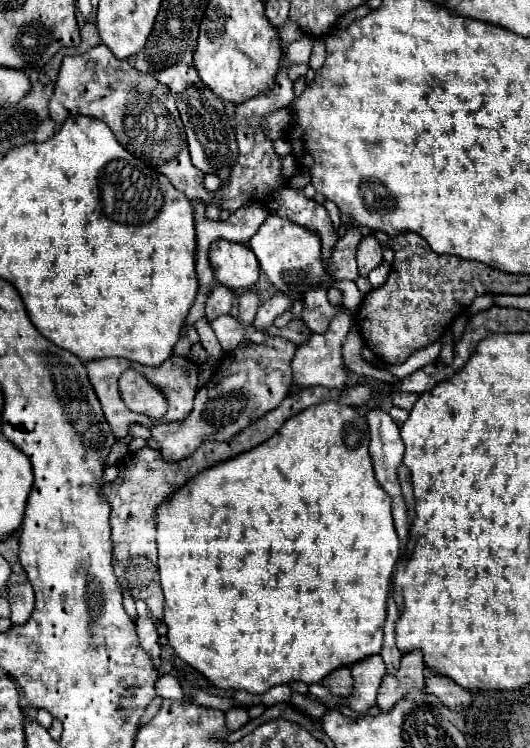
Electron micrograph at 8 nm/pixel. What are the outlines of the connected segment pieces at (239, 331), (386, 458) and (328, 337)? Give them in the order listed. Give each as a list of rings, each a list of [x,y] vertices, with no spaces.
[[[221,316],[221,318],[217,318],[215,322],[211,322],[211,328],[213,328],[213,332],[215,332],[215,336],[217,336],[217,340],[221,342],[221,346],[223,346],[225,352],[233,352],[245,336],[249,336],[251,342],[263,342],[265,338],[269,338],[269,334],[265,334],[265,332],[261,332],[261,330],[241,328],[241,326],[235,322],[235,318],[231,318],[231,316]]]
[[[371,408],[367,412],[367,424],[369,424],[369,432],[371,432],[371,444],[369,444],[369,454],[373,458],[373,468],[375,468],[375,478],[379,480],[379,484],[385,488],[385,492],[393,498],[393,522],[395,522],[395,530],[399,534],[401,540],[401,554],[407,554],[407,544],[409,544],[409,528],[411,528],[411,520],[407,516],[407,506],[403,500],[403,492],[397,480],[397,468],[403,462],[403,440],[399,436],[399,426],[393,422],[393,418],[379,408]]]
[[[337,314],[327,332],[323,334],[311,334],[307,342],[299,344],[295,350],[295,356],[291,360],[293,370],[293,390],[301,390],[307,386],[325,386],[331,390],[345,390],[347,388],[347,366],[343,362],[343,342],[349,334],[351,318],[345,314]]]

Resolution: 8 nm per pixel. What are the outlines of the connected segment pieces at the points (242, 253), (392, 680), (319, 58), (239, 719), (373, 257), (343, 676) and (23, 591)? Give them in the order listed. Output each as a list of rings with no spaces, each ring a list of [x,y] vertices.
[[[215,240],[209,248],[209,260],[217,282],[225,284],[231,290],[251,288],[259,278],[257,258],[245,244]]]
[[[413,650],[401,656],[401,666],[397,674],[387,674],[381,680],[379,694],[377,694],[377,706],[381,710],[387,710],[397,700],[401,700],[405,694],[413,690],[423,690],[425,678],[423,678],[423,654],[421,650]]]
[[[319,38],[319,40],[315,40],[315,44],[313,44],[313,54],[311,54],[309,66],[311,66],[313,70],[317,70],[317,68],[321,68],[323,60],[325,60],[325,40]]]
[[[235,706],[235,708],[231,708],[231,710],[225,714],[225,722],[227,722],[227,728],[229,728],[229,730],[239,730],[243,724],[249,722],[249,714],[247,714],[245,708]]]
[[[367,234],[361,238],[357,248],[357,266],[359,274],[367,276],[373,268],[377,268],[383,262],[383,246],[375,238],[375,234]]]
[[[337,668],[327,678],[321,680],[321,684],[335,696],[349,696],[353,692],[353,680],[351,680],[351,668]]]
[[[29,582],[17,584],[17,586],[9,588],[7,594],[9,594],[7,600],[11,604],[11,616],[9,616],[11,626],[25,624],[35,610],[35,594],[33,594],[31,584]]]

